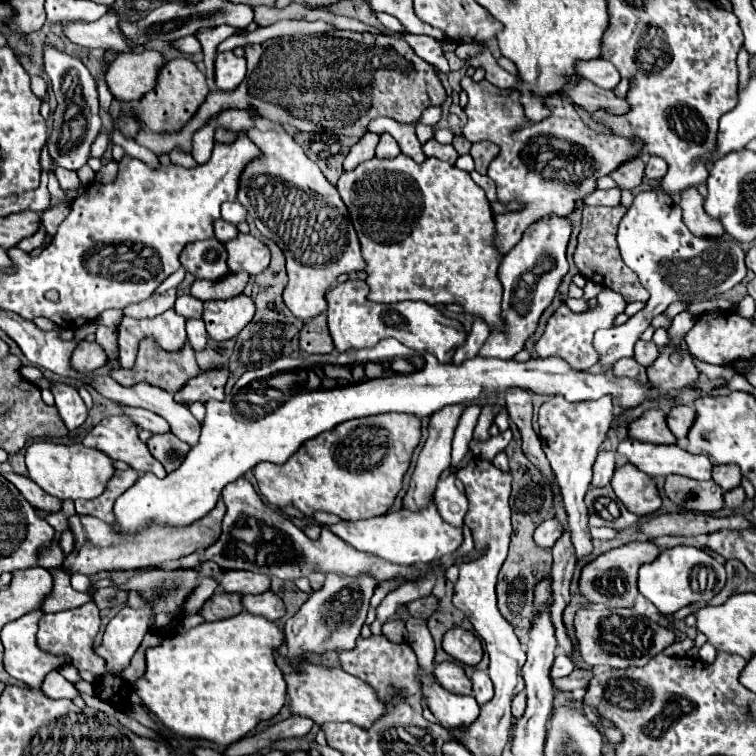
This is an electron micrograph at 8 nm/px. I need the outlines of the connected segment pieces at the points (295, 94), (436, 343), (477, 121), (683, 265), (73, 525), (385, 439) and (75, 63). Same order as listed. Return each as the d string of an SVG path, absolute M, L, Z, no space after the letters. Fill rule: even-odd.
M330 30L324 34L296 34L272 38L262 44L246 44L244 56L248 62L248 74L240 86L232 92L210 92L204 106L194 114L192 122L180 130L180 134L152 134L150 130L140 130L132 140L146 146L154 154L170 152L180 146L190 150L192 134L208 122L208 118L220 114L228 108L250 108L254 106L262 118L272 122L290 124L304 132L328 130L332 134L362 138L368 130L370 120L378 116L388 116L398 122L416 122L424 108L442 106L446 100L446 90L438 78L438 68L414 54L414 50L396 34L372 34L372 32L352 32L352 30Z
M346 280L338 284L328 294L328 330L336 344L338 352L346 352L350 348L360 350L368 346L376 346L384 338L396 338L404 346L412 350L424 350L436 356L440 362L452 362L452 354L456 348L464 344L468 332L458 320L442 316L434 306L426 302L396 302L396 304L376 304L368 300L368 284L364 280Z
M464 76L460 84L468 92L468 104L464 108L468 122L462 134L470 142L488 140L500 148L500 154L488 168L488 176L496 182L500 202L522 204L522 210L496 214L496 242L500 242L502 254L520 242L520 236L532 222L548 214L568 216L574 204L596 188L596 178L610 174L624 160L638 156L638 140L628 142L612 132L600 134L586 128L570 98L552 94L552 98L544 100L550 116L540 122L528 122L524 118L524 106L520 106L520 90L500 90L486 78L474 82L470 76Z
M638 192L632 206L620 220L616 240L622 260L638 274L640 284L650 292L650 300L638 314L630 316L626 324L596 332L594 346L598 352L598 364L604 368L612 368L620 358L630 358L634 354L634 342L640 340L640 334L652 324L652 318L662 314L672 302L710 300L716 294L728 292L746 276L744 252L740 244L728 234L724 234L722 240L696 238L686 228L680 206L664 192Z
M220 498L212 514L206 514L200 518L200 522L194 522L192 526L186 528L164 528L164 526L150 526L148 530L136 534L136 536L120 536L116 534L106 522L92 518L92 516L82 516L74 514L68 518L68 528L74 534L74 550L64 556L62 570L68 574L98 574L98 572L112 572L112 570L134 570L134 568L150 568L164 564L168 560L178 560L180 556L192 554L200 548L212 546L218 536L220 536L220 524L224 518L226 506Z
M376 414L372 418L356 418L336 426L336 430L304 442L288 462L276 466L270 462L260 462L254 468L260 494L276 508L298 508L306 516L316 512L330 512L342 520L364 520L384 514L402 488L402 478L410 466L412 452L420 440L420 420L410 414Z
M44 44L42 58L44 58L44 70L52 82L52 90L58 100L58 108L52 114L54 128L48 138L48 150L58 166L66 170L78 170L88 162L90 144L100 132L96 82L90 76L88 68L78 58L66 54L64 50L58 50L52 44Z

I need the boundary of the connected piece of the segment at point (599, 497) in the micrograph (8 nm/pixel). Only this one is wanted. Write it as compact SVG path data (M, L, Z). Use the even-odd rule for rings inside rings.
M610 486L590 488L586 494L586 506L590 526L610 526L622 530L638 524L638 516L626 510Z

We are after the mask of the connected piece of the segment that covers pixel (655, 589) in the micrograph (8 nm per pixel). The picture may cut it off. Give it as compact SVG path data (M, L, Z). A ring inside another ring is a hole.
M676 546L662 550L658 558L638 570L638 590L646 596L662 614L674 614L692 602L712 600L726 584L726 570L710 554L690 546Z

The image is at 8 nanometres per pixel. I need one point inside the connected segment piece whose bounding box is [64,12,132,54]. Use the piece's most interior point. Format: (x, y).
(105, 34)

